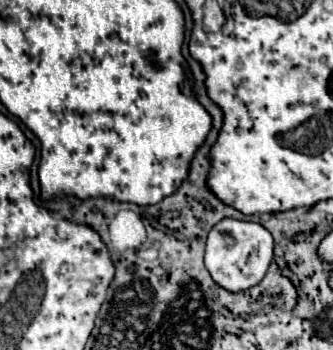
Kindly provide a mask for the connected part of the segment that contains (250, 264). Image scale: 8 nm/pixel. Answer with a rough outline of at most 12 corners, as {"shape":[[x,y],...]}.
{"shape":[[232,220],[210,230],[204,264],[218,286],[240,292],[264,278],[274,240]]}

